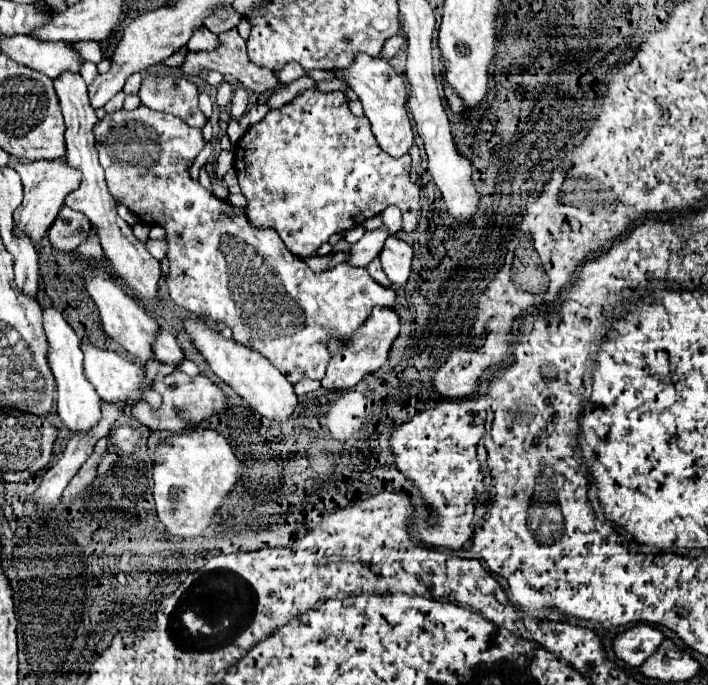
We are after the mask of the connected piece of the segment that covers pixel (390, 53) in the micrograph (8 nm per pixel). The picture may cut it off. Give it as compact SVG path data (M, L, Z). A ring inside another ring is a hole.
M397 35L388 39L381 52L382 58L387 60L394 57L402 48L407 45L407 39L405 36Z

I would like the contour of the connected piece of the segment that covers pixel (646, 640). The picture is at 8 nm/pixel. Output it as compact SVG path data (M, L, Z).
M637 624L615 638L613 650L629 666L639 668L641 662L645 662L645 658L649 658L653 652L657 652L657 646L663 640L665 640L665 636L659 628L647 626L647 624Z

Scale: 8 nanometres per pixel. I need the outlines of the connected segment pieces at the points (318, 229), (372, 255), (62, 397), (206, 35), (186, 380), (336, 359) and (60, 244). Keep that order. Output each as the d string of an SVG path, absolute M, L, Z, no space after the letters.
M307 90L279 110L269 110L267 116L251 126L235 146L235 170L239 186L247 198L247 218L255 226L277 230L285 246L299 258L313 258L323 242L333 234L359 226L375 214L381 214L389 204L397 204L403 214L403 230L417 228L419 216L419 186L411 182L411 156L393 158L385 154L373 138L369 120L351 114L341 92L323 94Z
M385 226L365 232L365 236L353 244L353 248L349 250L351 258L349 264L351 266L367 266L371 260L375 260L381 254L381 246L385 244L385 240L389 238L389 232Z
M43 308L43 326L49 342L49 366L57 380L57 414L71 434L89 434L101 420L101 398L85 378L79 338L55 308Z
M199 26L191 36L191 46L187 46L187 48L189 48L189 52L199 52L199 50L215 50L217 46L219 46L217 34L207 30L205 26Z
M175 370L173 374L169 374L161 380L155 380L153 388L163 396L161 408L155 414L143 402L133 408L133 416L151 430L171 430L171 432L193 430L199 422L211 418L213 414L219 414L219 412L227 410L227 406L229 406L229 398L207 376L187 376L179 370Z
M373 308L369 320L353 334L353 340L349 344L341 344L339 340L331 340L329 342L329 350L333 352L333 358L327 366L327 374L321 380L323 388L351 388L355 386L359 380L363 380L367 374L377 372L389 358L389 350L395 342L395 338L399 336L401 330L401 320L395 314L395 310L389 308Z
M63 206L57 220L49 228L51 248L67 254L87 240L89 230L91 230L91 224L85 214L75 212L69 206Z

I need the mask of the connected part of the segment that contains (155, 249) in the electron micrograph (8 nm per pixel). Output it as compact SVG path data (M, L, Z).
M147 240L145 246L147 246L147 250L149 250L149 254L151 254L153 258L161 260L161 258L165 256L165 242L163 242L163 240Z

